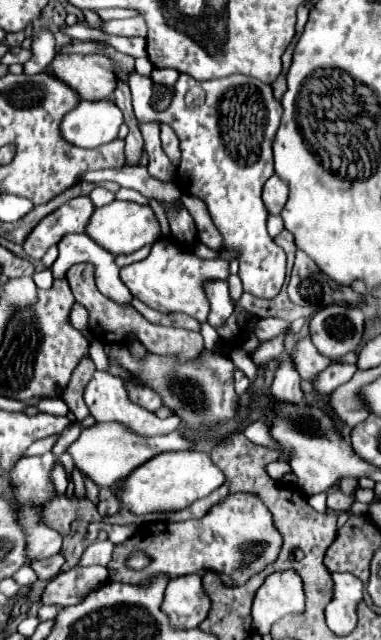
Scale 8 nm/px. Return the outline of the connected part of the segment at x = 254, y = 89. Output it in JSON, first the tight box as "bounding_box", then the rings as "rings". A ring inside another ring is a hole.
{"bounding_box":[127,72,285,298],"rings":[[[129,72],[127,84],[137,122],[161,121],[175,130],[181,142],[181,162],[175,182],[183,192],[207,204],[213,224],[223,236],[223,244],[241,250],[239,278],[243,280],[245,292],[259,298],[275,298],[285,282],[285,254],[281,256],[281,248],[265,230],[269,214],[261,200],[261,188],[273,176],[271,142],[281,120],[281,104],[275,100],[273,88],[249,76],[199,82],[181,74],[171,108],[157,112],[150,106],[151,77]],[[193,88],[203,90],[201,100],[187,100]]]}

